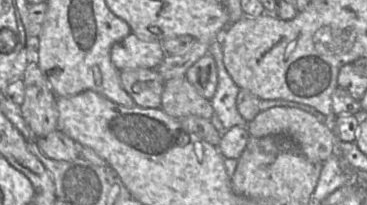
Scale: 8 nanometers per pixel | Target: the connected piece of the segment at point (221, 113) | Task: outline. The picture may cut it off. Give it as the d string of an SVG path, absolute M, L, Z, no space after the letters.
M213 40L210 43L208 55L214 57L218 69L218 83L214 96L210 99L214 110L214 115L225 129L237 125L246 126L246 121L238 112L236 100L240 92L240 88L235 84L222 62L222 52L219 42Z

